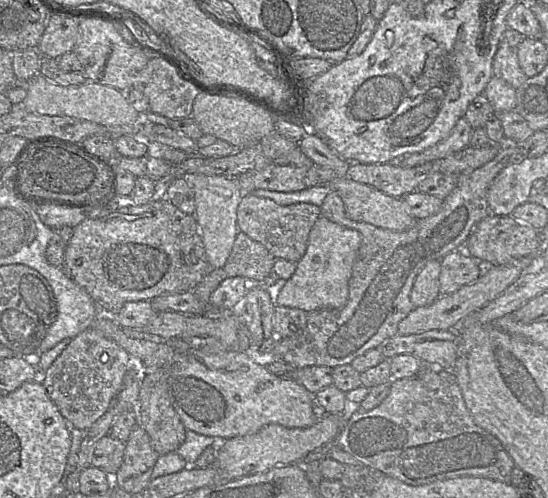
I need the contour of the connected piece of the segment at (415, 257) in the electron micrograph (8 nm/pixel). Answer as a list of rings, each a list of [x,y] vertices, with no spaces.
[[[505,140],[497,145],[499,152],[494,159],[470,172],[459,175],[456,187],[444,199],[437,213],[418,219],[412,228],[405,231],[384,229],[348,218],[342,198],[336,191],[331,190],[321,205],[321,215],[332,222],[357,230],[362,236],[361,246],[349,280],[348,301],[341,308],[319,309],[308,313],[303,333],[295,337],[281,338],[269,359],[290,364],[299,370],[308,366],[335,368],[351,364],[358,356],[379,347],[384,340],[397,335],[400,321],[414,309],[411,302],[411,290],[419,272],[428,261],[441,260],[446,254],[464,247],[476,224],[489,214],[487,192],[494,178],[508,165],[521,162],[517,161],[518,144],[516,142]]]

